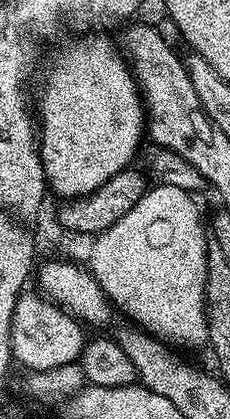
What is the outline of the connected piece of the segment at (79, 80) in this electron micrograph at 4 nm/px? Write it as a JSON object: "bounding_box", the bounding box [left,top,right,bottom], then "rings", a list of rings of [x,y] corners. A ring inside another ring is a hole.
{"bounding_box":[35,32,147,200],"rings":[[[97,32],[97,33],[94,33],[92,36],[78,37],[78,38],[81,38],[78,40],[78,42],[73,42],[70,44],[70,46],[65,46],[62,48],[61,55],[59,55],[58,58],[55,59],[54,62],[50,64],[49,71],[47,71],[45,74],[45,83],[43,83],[41,86],[41,99],[39,99],[38,102],[36,99],[36,102],[35,102],[35,114],[36,114],[36,117],[39,119],[39,145],[41,148],[41,163],[43,164],[43,168],[45,169],[45,181],[47,183],[48,189],[52,191],[52,193],[54,190],[54,192],[57,193],[59,196],[58,199],[61,199],[61,200],[68,200],[70,198],[81,198],[83,197],[84,194],[90,194],[91,192],[95,192],[96,190],[99,189],[100,186],[102,186],[103,184],[107,184],[107,180],[111,180],[111,176],[115,176],[116,174],[118,174],[120,170],[126,169],[126,167],[128,167],[130,163],[132,163],[129,161],[131,161],[132,158],[136,156],[137,149],[139,149],[138,154],[139,154],[139,151],[142,149],[141,138],[143,142],[143,135],[146,133],[146,130],[147,130],[147,115],[145,112],[145,107],[143,105],[143,95],[139,89],[139,83],[128,61],[126,61],[126,59],[122,57],[122,55],[119,53],[118,47],[114,45],[114,43],[113,43],[113,46],[114,46],[113,47],[112,44],[109,43],[108,40],[105,39],[104,36],[101,34],[103,33]]]}

